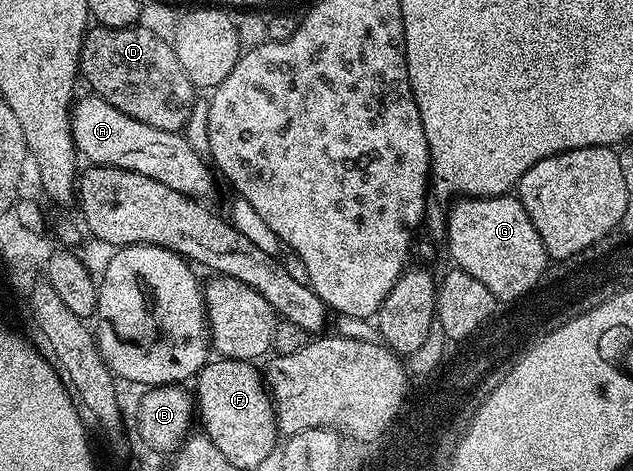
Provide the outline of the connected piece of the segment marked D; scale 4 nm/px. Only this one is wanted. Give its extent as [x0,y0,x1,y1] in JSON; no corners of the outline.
[79,26,195,132]

